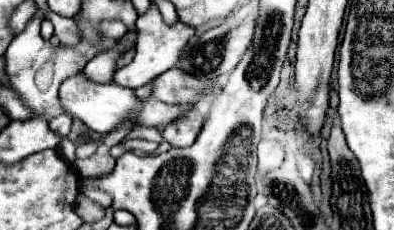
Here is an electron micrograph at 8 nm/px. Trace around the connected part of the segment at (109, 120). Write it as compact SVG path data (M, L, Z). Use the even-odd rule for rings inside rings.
M82 70L78 74L66 78L60 84L60 102L62 102L64 110L72 118L78 118L90 130L100 132L100 134L114 132L114 130L118 130L128 120L132 120L136 124L142 124L142 126L166 126L166 124L182 118L182 114L186 114L186 112L190 112L194 108L194 104L164 104L164 102L158 102L154 98L138 100L136 94L134 94L134 90L116 86L114 82L110 82L110 84L90 82L82 74Z

